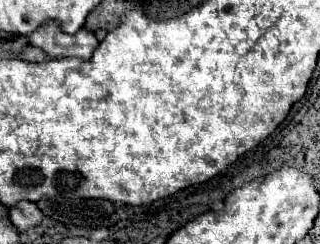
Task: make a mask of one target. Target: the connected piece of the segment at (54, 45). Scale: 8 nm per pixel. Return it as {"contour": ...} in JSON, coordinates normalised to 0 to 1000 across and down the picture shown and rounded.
{"contour":[[[172,86],[134,94],[116,127],[84,143],[84,160],[103,193],[134,201],[166,242],[172,234],[247,234],[247,242],[278,250],[291,209],[309,184],[303,152],[284,127],[253,119],[234,143],[216,143],[216,135],[197,135]]]}

